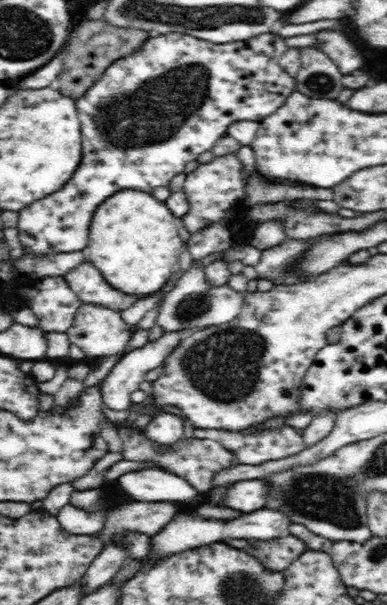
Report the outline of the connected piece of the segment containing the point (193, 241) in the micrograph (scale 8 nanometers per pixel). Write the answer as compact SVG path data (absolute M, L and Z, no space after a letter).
M214 224L190 234L186 246L192 259L197 260L212 253L223 253L234 245L235 237L231 229Z

